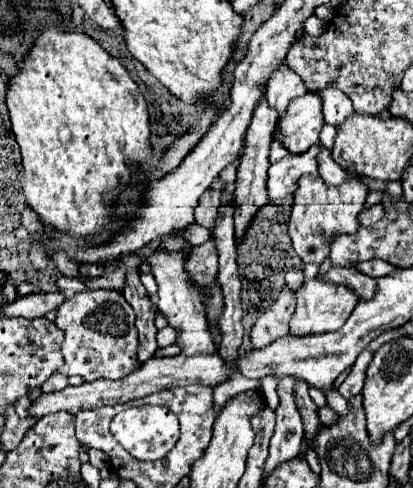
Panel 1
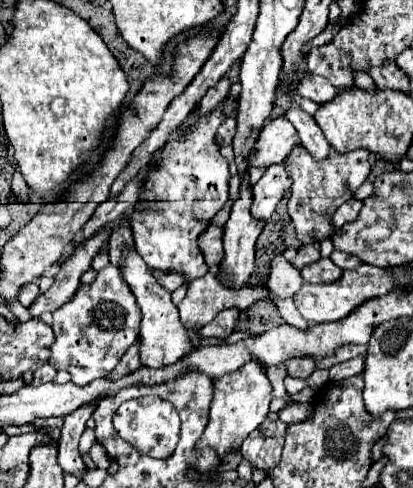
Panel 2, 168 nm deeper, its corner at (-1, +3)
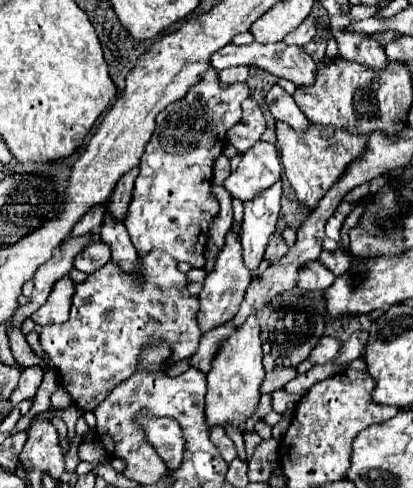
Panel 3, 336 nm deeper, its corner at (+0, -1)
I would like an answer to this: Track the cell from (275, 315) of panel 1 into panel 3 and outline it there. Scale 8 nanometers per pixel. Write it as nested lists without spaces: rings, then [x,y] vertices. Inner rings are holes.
[[[273,236],[267,244],[267,252],[265,252],[265,258],[269,258],[271,262],[277,262],[285,252],[289,250],[289,246],[285,244],[285,240],[281,236]]]

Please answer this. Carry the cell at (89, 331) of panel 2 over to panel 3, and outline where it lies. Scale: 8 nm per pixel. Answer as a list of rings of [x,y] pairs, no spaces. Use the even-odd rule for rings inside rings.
[[[161,250],[139,256],[139,266],[145,266],[139,268],[139,274],[125,272],[115,262],[107,262],[101,270],[89,274],[81,284],[75,286],[69,322],[45,326],[41,330],[41,346],[55,364],[61,376],[61,384],[71,394],[75,406],[89,406],[89,402],[93,402],[95,410],[101,400],[109,396],[109,390],[113,390],[113,386],[131,378],[137,372],[137,354],[141,354],[141,346],[149,344],[149,338],[165,338],[165,342],[173,346],[173,358],[177,358],[177,362],[195,354],[201,338],[195,320],[199,300],[197,296],[189,294],[189,280],[183,272],[177,270],[177,264],[179,262],[175,258],[169,258],[169,254],[161,254]],[[141,276],[145,276],[145,282],[137,282],[137,278]]]

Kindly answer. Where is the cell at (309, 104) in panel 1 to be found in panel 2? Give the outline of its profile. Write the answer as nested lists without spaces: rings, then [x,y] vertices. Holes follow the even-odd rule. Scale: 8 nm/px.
[[[282,114],[266,122],[266,126],[262,128],[254,152],[250,154],[250,166],[270,166],[276,162],[284,162],[294,146],[300,146],[298,132]]]

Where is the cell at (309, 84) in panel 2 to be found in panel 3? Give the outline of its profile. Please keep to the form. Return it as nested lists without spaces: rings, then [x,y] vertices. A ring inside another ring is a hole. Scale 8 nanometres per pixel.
[[[275,42],[275,44],[247,44],[247,46],[223,46],[221,50],[217,50],[217,54],[213,54],[213,58],[209,60],[211,66],[215,70],[223,70],[223,68],[231,68],[231,66],[255,66],[255,68],[263,68],[269,74],[275,74],[277,78],[287,78],[291,80],[295,86],[307,86],[313,84],[315,80],[315,68],[317,64],[313,62],[313,58],[301,48],[301,46],[289,46],[285,42]]]

